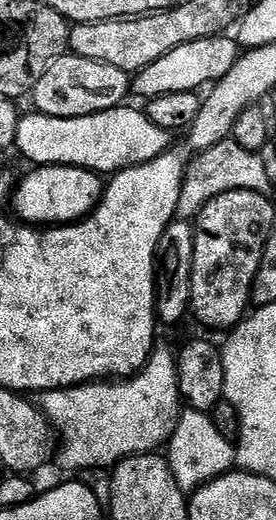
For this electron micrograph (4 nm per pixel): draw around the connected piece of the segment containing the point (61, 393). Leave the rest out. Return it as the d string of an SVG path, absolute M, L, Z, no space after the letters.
M161 346L154 347L153 352L149 356L149 361L136 372L134 376L128 378L121 378L116 381L117 384L112 388L112 383L109 382L90 382L88 384L78 384L75 388L56 388L50 392L42 392L39 396L39 407L44 412L45 417L48 418L50 424L53 425L56 435L59 437L59 460L61 456L61 464L69 472L81 472L84 468L106 468L112 470L116 468L121 460L126 460L132 456L144 456L146 454L153 454L158 451L160 444L165 444L173 436L173 431L177 428L177 415L183 409L183 401L181 399L181 391L177 385L177 358L174 349L161 349Z

